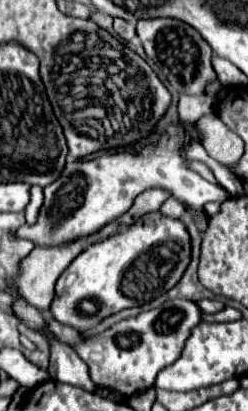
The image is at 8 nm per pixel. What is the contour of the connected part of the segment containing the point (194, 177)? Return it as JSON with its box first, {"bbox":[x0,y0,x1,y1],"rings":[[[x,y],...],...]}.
{"bbox":[20,126,230,248],"rings":[[[180,126],[168,128],[168,144],[154,144],[140,154],[114,154],[94,160],[68,162],[64,172],[44,188],[44,204],[34,224],[24,224],[20,236],[34,242],[34,246],[48,248],[88,238],[102,230],[108,222],[120,218],[130,210],[134,198],[148,188],[166,188],[184,206],[202,208],[206,202],[224,202],[230,194],[226,188],[206,182],[202,176],[186,168],[186,160],[180,156],[180,148],[188,132]]]}

